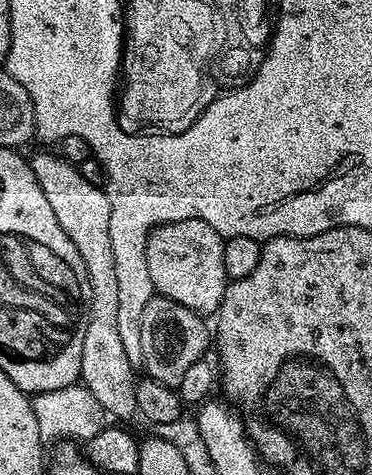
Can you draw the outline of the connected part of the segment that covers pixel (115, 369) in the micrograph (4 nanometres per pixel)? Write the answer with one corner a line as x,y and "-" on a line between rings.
57,153
54,154
38,154
29,159
29,164
44,192
44,197
48,200
48,205
52,212
56,212
60,228
64,228
68,240
76,244
76,252
80,252
80,260
84,260
84,268
88,272
90,315
82,345
80,382
102,405
107,415
115,414
118,418
126,418
136,410
136,375
134,376
135,363
130,357
130,351
124,348
118,323
118,309
124,295
120,292
120,284
116,284
116,268
120,263
116,256
112,256
110,201
103,187
88,184
88,180
80,176
75,163
67,162

